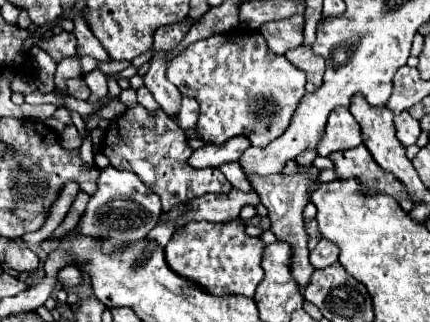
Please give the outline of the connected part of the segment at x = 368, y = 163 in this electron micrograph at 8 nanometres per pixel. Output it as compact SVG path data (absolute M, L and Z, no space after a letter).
M358 145L356 149L342 151L342 153L330 153L330 159L334 163L334 173L338 179L356 177L356 179L360 179L360 189L364 193L392 195L400 203L400 207L406 213L410 213L412 201L408 199L406 187L402 183L398 183L398 179L392 173L382 171L376 165L376 161L370 155L370 151L366 149L366 145Z

